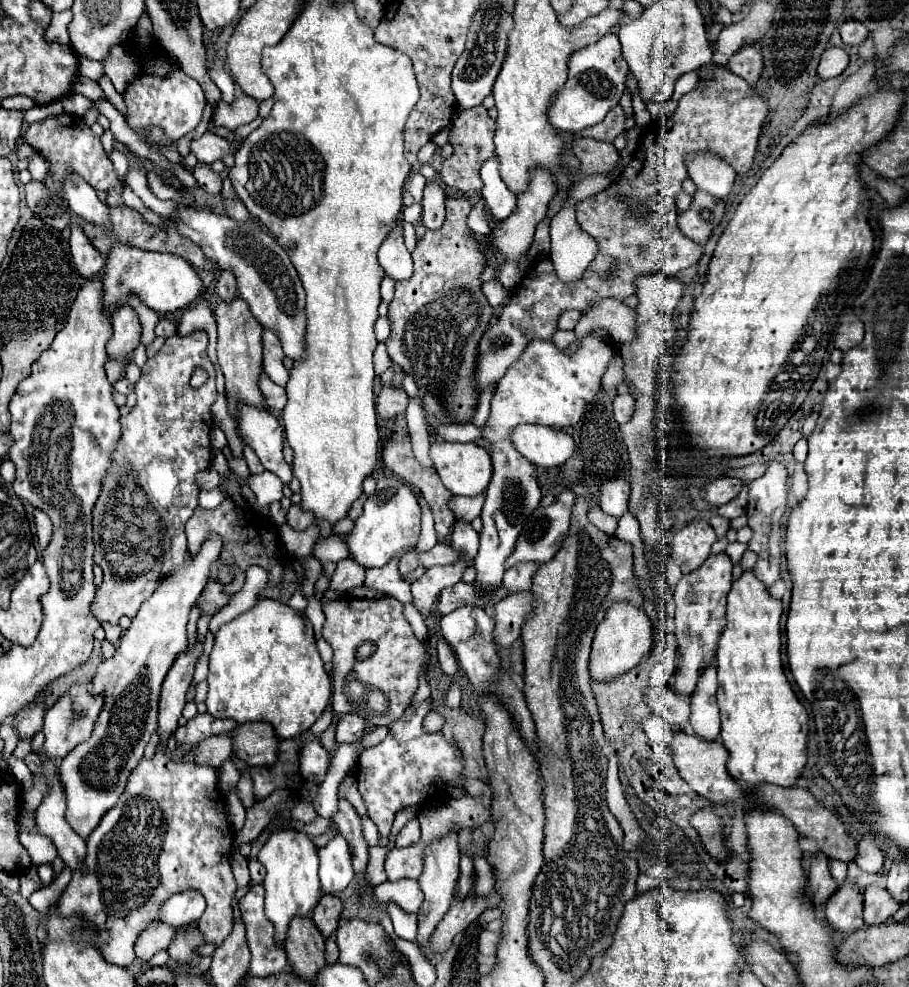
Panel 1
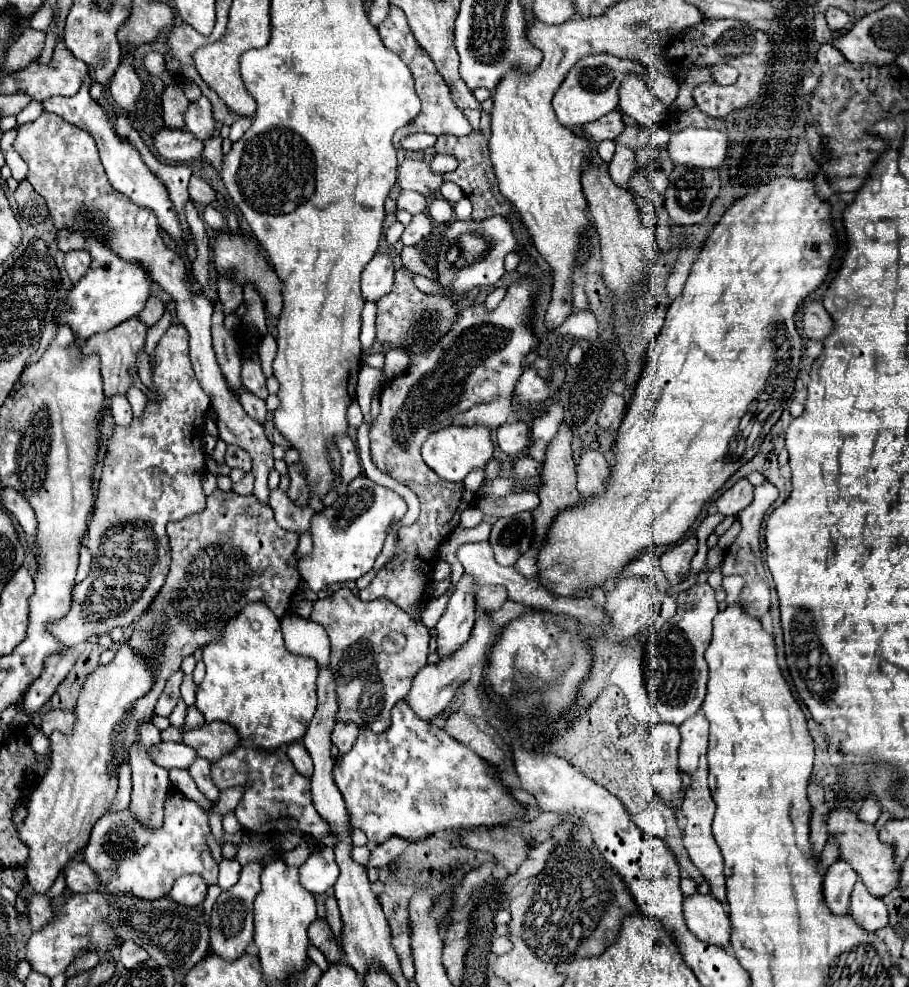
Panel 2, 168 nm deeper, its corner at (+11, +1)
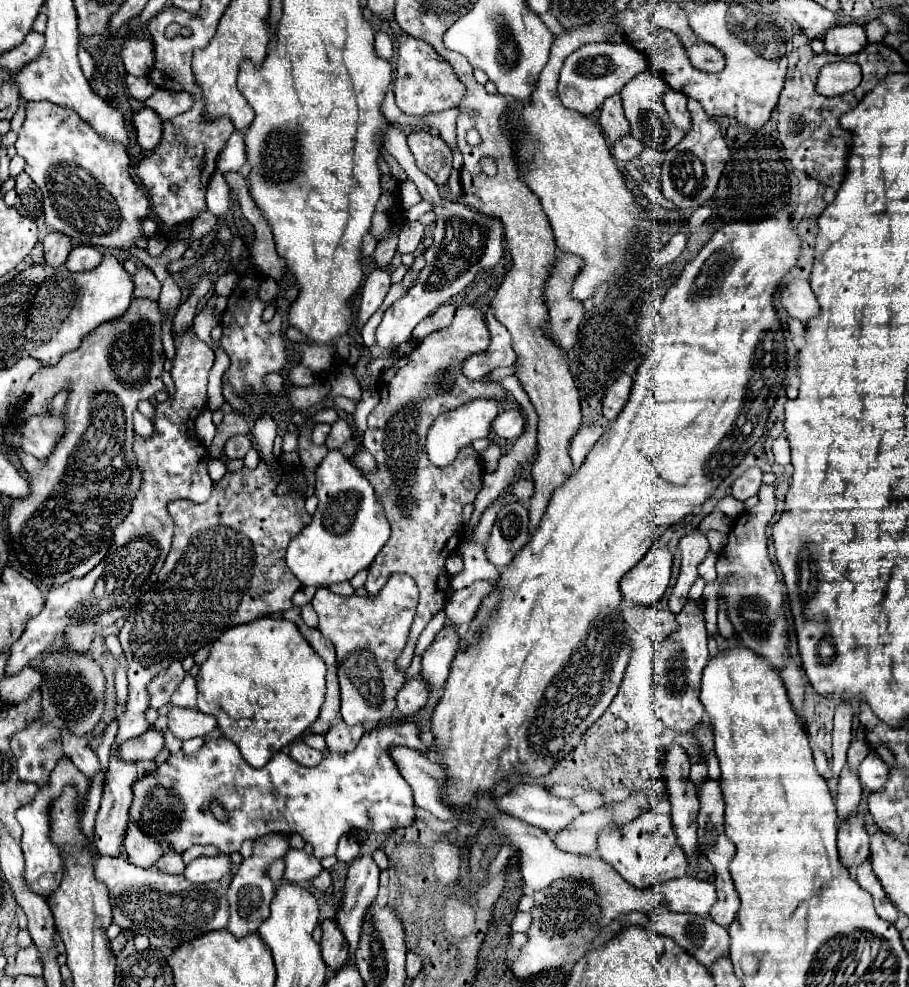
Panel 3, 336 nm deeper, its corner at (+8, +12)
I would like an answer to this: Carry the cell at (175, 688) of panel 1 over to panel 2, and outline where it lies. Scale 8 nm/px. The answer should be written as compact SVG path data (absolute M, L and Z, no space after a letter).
M153 718L139 724L137 738L139 740L129 750L129 764L131 764L131 770L133 770L131 812L137 812L135 816L139 816L139 820L147 818L149 824L161 824L161 820L163 820L163 800L165 800L165 794L167 794L167 788L169 788L169 774L167 774L165 768L157 766L149 756L149 750L161 742L161 730L153 724Z

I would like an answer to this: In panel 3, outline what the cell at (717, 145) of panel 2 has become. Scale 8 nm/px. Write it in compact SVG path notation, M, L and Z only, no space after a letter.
M666 89L664 91L664 107L672 119L674 125L678 125L678 129L682 131L688 131L690 129L690 113L686 109L686 95L684 93L678 93L674 89Z

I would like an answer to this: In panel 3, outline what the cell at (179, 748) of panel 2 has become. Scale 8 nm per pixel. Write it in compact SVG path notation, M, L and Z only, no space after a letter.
M148 729L146 733L142 733L140 737L128 739L122 745L118 745L118 753L116 757L120 761L154 761L154 757L160 753L160 749L164 747L164 739L160 731Z

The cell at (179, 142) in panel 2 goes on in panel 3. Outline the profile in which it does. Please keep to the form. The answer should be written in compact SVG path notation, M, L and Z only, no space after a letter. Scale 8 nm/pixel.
M140 109L132 115L132 125L136 129L136 141L142 151L150 151L154 145L158 145L162 137L162 121L152 109Z

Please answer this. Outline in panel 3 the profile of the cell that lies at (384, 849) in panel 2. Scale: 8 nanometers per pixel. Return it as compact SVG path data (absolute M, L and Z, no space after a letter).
M362 855L362 857L354 859L348 867L346 885L344 885L340 909L336 915L336 925L342 931L348 947L350 947L350 951L348 951L350 965L354 963L352 959L354 959L354 951L358 947L364 911L368 909L368 905L372 905L372 901L378 895L378 873L380 873L380 869L372 861L370 855Z

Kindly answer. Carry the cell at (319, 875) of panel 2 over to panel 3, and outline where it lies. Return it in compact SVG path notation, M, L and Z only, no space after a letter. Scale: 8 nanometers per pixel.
M288 849L284 855L284 865L284 879L290 883L312 881L322 871L320 861L314 855L304 853L304 849Z

